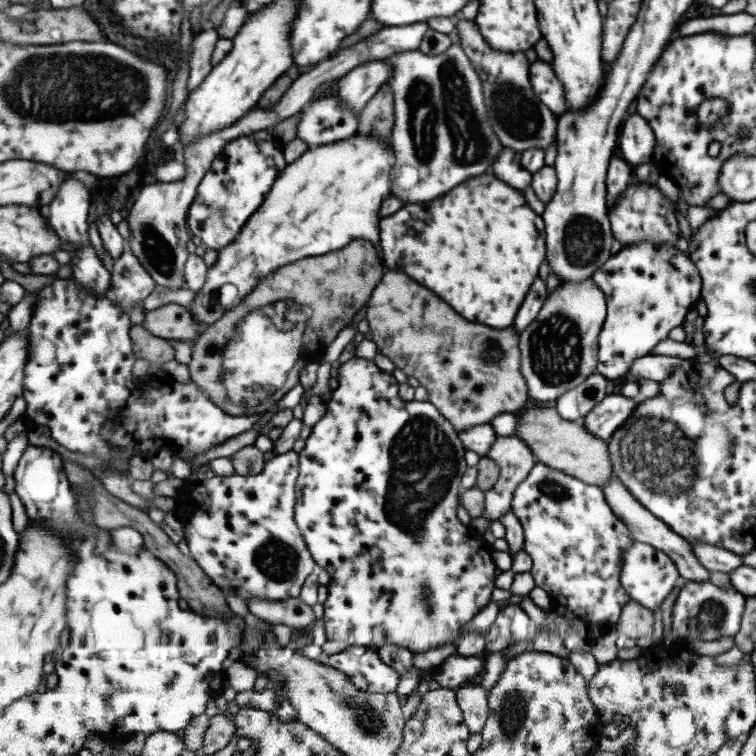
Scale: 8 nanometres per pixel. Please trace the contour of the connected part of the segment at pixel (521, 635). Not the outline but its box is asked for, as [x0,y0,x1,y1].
[485,604,534,653]

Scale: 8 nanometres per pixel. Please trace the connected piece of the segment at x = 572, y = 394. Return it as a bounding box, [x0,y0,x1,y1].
[556,373,607,422]

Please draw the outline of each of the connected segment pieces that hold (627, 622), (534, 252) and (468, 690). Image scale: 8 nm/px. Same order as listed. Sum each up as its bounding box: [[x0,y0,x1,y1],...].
[[617,600,653,639],[380,174,548,329],[457,683,491,734]]

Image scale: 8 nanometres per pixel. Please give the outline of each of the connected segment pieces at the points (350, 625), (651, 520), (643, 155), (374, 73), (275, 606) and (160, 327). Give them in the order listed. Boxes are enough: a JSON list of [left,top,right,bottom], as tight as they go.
[[296,357,497,654],[602,477,708,581],[619,114,654,166],[335,61,392,113],[248,598,315,628],[142,303,209,344]]

